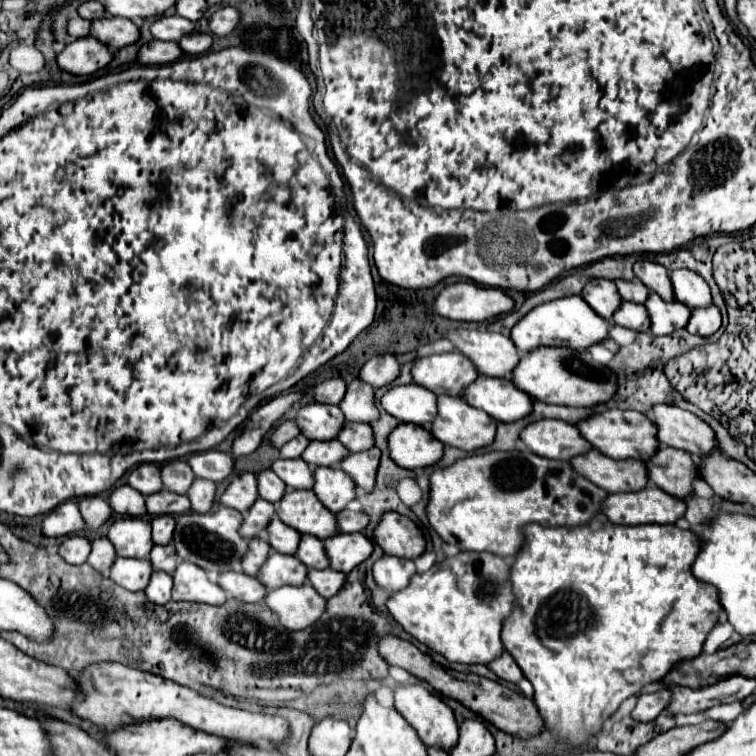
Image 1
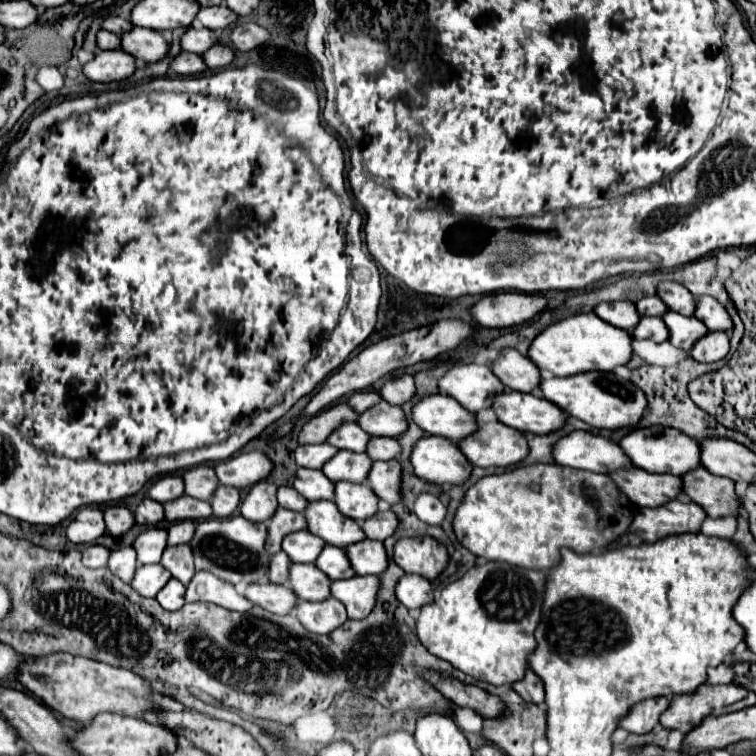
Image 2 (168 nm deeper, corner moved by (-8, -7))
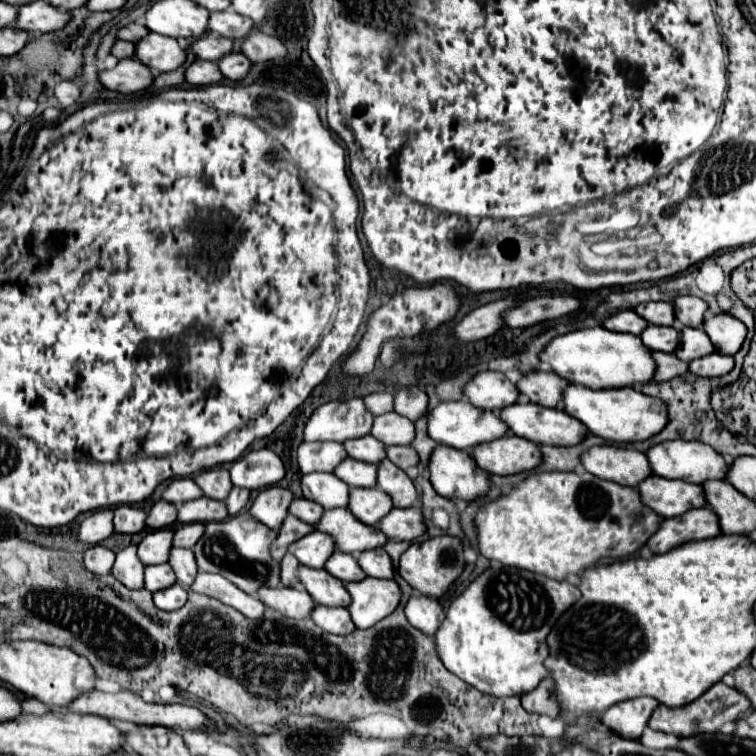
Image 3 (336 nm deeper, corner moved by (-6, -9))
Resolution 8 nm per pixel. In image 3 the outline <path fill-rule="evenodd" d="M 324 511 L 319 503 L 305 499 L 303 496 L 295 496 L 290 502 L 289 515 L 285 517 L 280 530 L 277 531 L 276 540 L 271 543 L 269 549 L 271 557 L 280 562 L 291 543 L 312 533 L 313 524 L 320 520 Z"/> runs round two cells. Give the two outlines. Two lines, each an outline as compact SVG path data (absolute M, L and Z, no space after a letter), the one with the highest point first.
M295 496L288 509L289 514L298 517L299 520L305 521L309 525L316 524L324 511L322 505L305 499L303 496Z
M287 515L285 517L280 530L277 531L276 540L271 543L269 553L274 560L280 562L284 558L288 547L294 541L305 537L314 530L313 525L305 523L305 521L299 520L294 515Z

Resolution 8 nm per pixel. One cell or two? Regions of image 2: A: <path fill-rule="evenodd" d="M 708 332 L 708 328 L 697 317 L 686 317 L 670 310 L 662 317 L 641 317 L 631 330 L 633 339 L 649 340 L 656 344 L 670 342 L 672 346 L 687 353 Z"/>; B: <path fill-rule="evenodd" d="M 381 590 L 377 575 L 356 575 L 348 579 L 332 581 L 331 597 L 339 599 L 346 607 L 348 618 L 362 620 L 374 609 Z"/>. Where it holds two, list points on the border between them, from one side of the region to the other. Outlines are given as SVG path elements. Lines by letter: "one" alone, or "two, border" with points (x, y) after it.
A: two, border (662, 317), (667, 328), (669, 341)
B: one

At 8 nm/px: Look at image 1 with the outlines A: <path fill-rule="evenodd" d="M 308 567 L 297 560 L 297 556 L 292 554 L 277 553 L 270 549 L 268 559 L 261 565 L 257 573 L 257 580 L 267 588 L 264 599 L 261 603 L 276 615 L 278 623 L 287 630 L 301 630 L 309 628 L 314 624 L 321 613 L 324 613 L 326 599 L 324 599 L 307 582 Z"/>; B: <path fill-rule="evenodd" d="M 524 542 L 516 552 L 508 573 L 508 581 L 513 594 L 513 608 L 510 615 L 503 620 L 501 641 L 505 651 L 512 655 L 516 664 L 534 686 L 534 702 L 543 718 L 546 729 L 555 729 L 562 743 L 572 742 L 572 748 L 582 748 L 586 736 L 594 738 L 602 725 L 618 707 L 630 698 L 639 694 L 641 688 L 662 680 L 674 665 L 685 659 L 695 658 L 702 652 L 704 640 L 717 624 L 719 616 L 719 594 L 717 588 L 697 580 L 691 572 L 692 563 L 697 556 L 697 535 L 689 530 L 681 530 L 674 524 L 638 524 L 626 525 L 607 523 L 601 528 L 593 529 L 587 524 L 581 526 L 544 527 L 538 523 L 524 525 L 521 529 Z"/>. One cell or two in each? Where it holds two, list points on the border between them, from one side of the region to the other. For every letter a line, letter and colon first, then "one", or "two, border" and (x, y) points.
A: two, border (306, 581), (301, 584), (281, 584), (267, 589)
B: one

